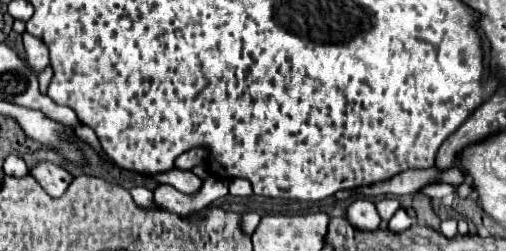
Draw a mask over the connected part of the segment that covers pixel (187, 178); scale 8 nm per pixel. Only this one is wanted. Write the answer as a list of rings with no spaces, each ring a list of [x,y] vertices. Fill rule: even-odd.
[[[169,169],[165,173],[159,173],[159,175],[151,175],[157,183],[167,183],[167,185],[173,185],[177,191],[185,193],[185,195],[195,195],[201,185],[203,185],[203,179],[199,179],[197,175],[193,175],[191,171],[179,171],[179,169]]]

